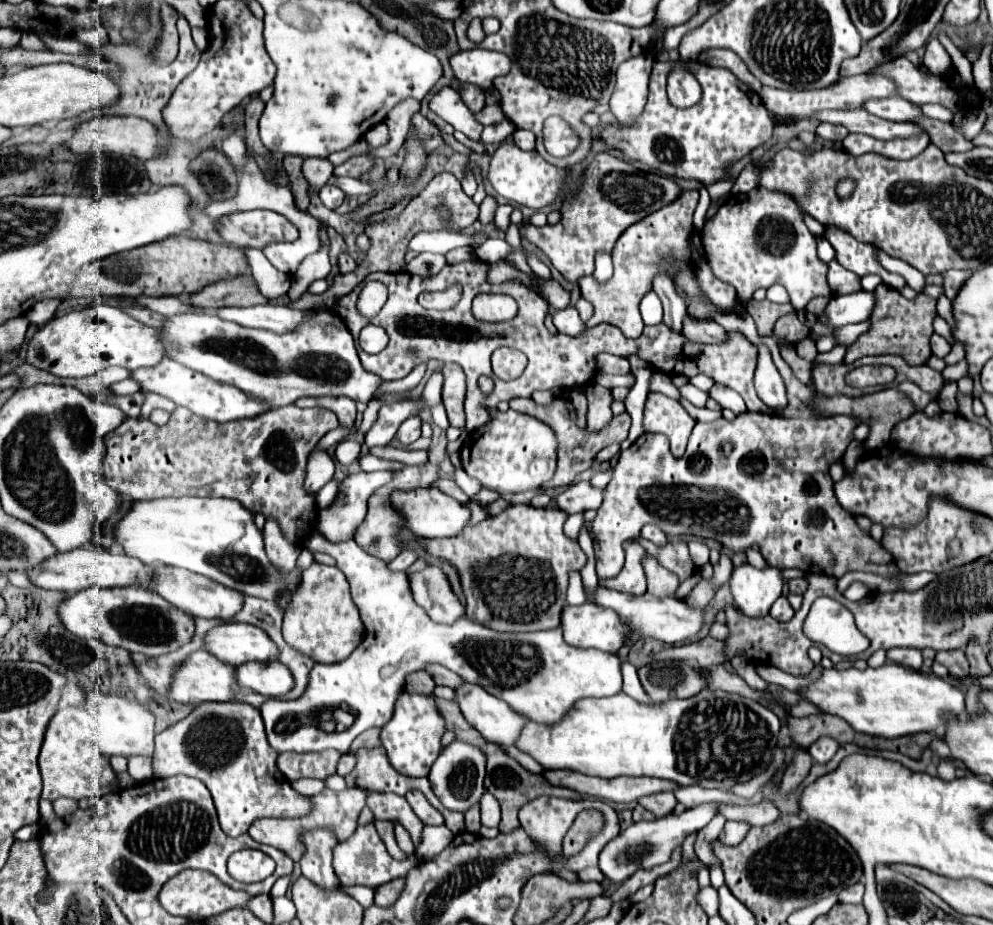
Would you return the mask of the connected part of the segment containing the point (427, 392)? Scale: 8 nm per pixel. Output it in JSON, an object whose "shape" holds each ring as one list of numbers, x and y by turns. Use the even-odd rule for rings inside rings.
{"shape":[[433,372,431,378,425,384,425,390,423,390,423,402,427,406,433,406,441,400,441,386,443,386,443,376,441,372]]}

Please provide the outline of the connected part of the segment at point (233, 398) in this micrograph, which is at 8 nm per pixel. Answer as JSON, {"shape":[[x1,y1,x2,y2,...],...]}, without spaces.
{"shape":[[169,358,159,362,159,366,135,370,133,378,141,384,141,390,163,394,163,396,171,398,177,406,185,406,185,408,193,410,195,414,199,414,203,418,209,418,209,420,229,422,229,420,239,420,239,418,253,418,257,414,265,412,265,408,259,402,249,400,235,386,221,384,221,382,211,380,211,378,207,378,207,376,195,372,195,370,187,370,185,366,181,366,181,364,177,364,177,362,169,360]]}

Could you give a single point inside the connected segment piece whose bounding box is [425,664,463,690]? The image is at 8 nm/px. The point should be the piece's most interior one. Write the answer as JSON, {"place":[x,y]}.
{"place":[441,675]}

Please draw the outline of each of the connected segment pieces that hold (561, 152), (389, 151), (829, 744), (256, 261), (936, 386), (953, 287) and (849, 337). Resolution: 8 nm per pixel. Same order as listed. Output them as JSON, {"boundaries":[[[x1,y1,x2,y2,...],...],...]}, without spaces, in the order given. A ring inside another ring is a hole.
{"boundaries":[[[551,116,543,126,543,144,551,156,565,158,577,150,581,138,575,132,575,128,567,126,567,122,563,122,557,116]],[[409,98,409,100,401,102,401,104,397,104,397,106,387,114,385,124,389,126,391,140,389,140,387,146,375,150,377,158,387,160,387,158,391,158,391,156,395,156,395,154,399,152,399,148,403,146,405,136,407,136,407,132,409,132,409,128,411,128,411,118,413,118,415,112,419,112,419,108,421,108,419,102]],[[819,738,819,740,811,746,811,756,813,756,815,762,827,764,827,762,835,756,837,748,839,748,839,744,837,744,833,738]],[[247,248,245,250,245,256,249,260,249,266,251,266,251,274,257,282,257,288,263,296,267,296,269,300,277,300,281,298,283,294,287,294,289,290,289,284,291,284,291,278,285,276,283,272,275,270,267,258,263,256,261,250,255,250,255,248]],[[865,356,861,358,861,364,883,364,883,366,891,366,897,372,897,378,893,384,909,378,913,380,923,392,931,394,931,396,939,396,941,388,945,386,941,372,929,368,927,364,921,366,911,366,907,364,901,356]],[[947,270,947,272,943,272,945,296,947,296,949,300,955,300,955,296,959,294,961,286,967,282,969,276,971,276,971,270]],[[863,322,863,324,849,324,837,330,837,344,851,344,855,342,861,334,865,334,871,328,871,322]]]}

